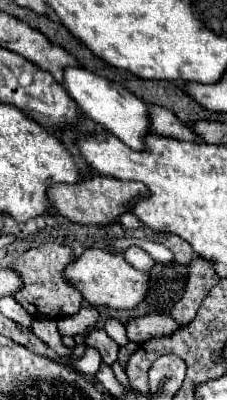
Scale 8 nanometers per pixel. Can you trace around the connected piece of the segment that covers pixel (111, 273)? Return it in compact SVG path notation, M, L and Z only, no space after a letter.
M87 249L75 263L65 269L65 277L93 307L133 309L145 299L149 291L149 273L133 269L121 253L107 253L101 249Z

